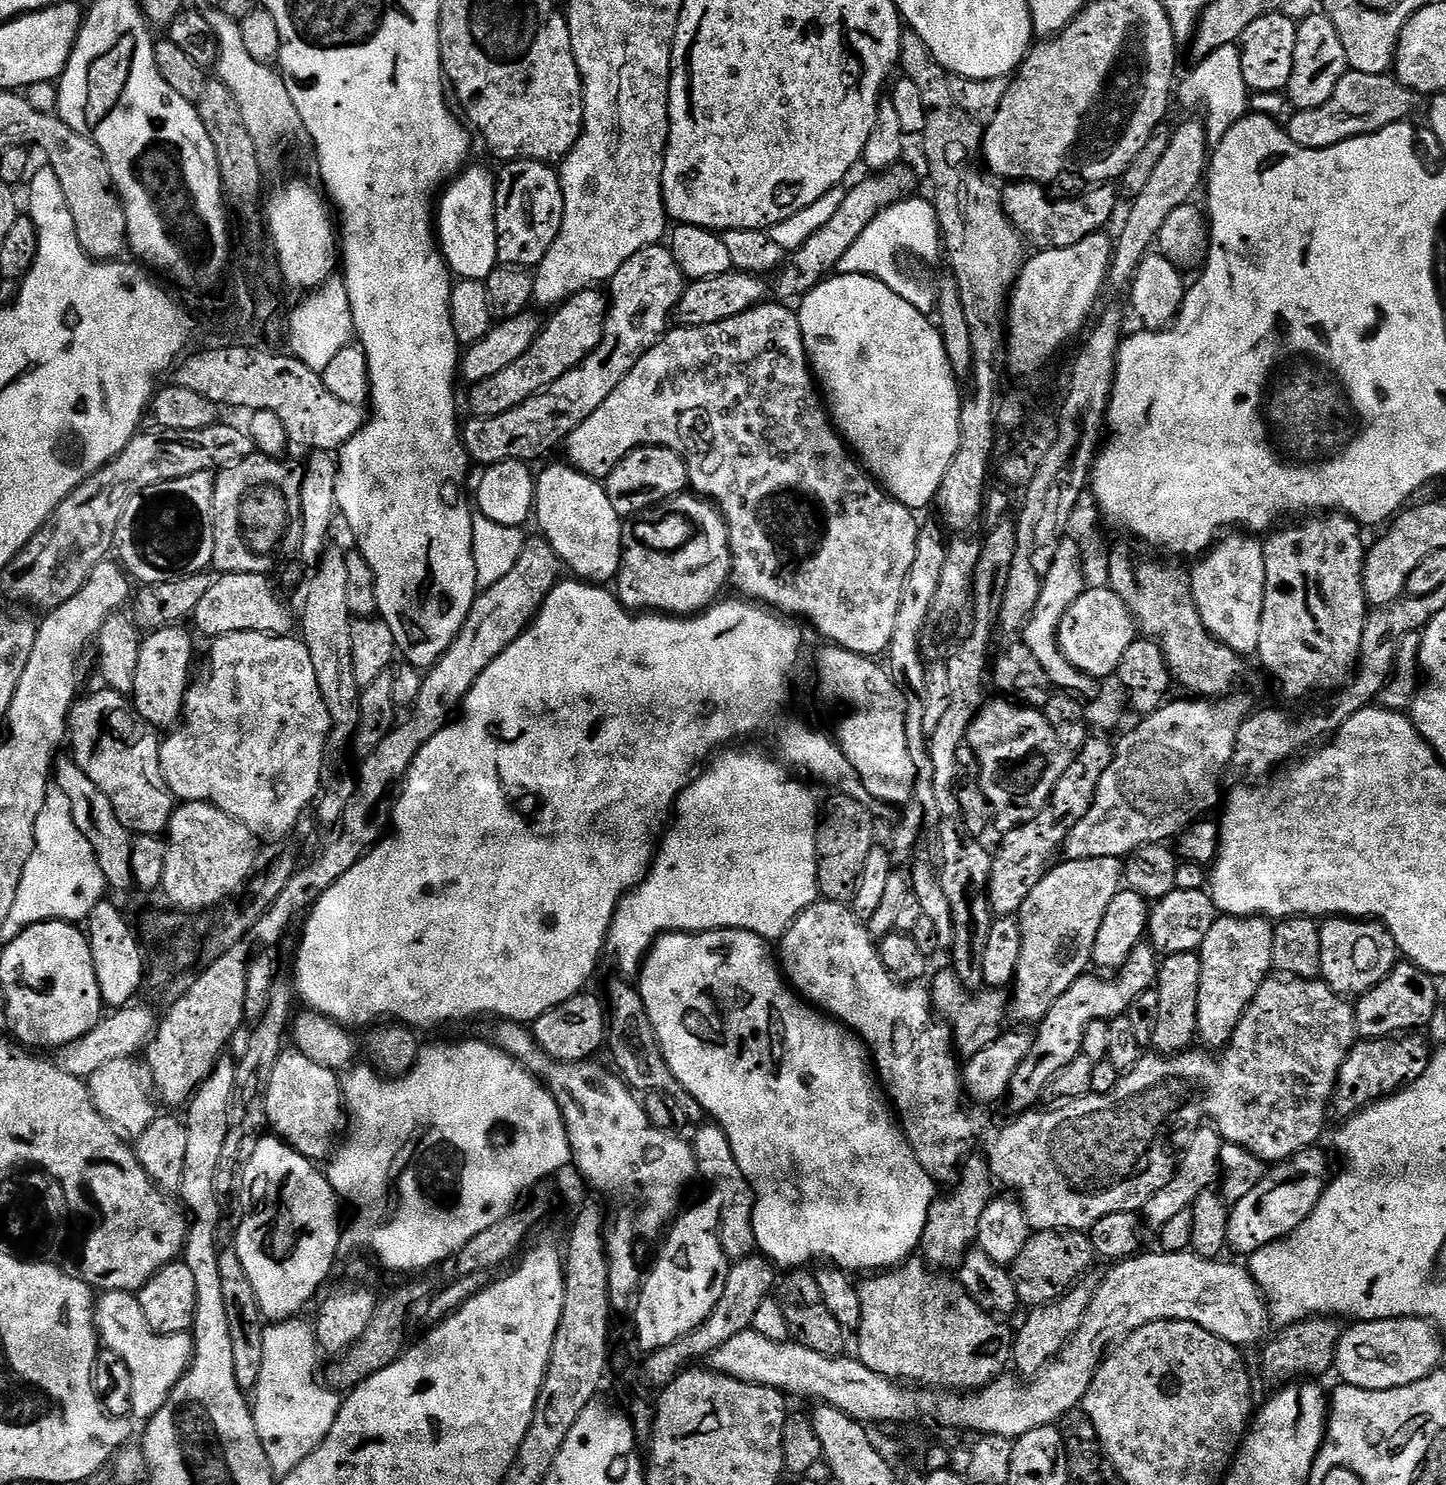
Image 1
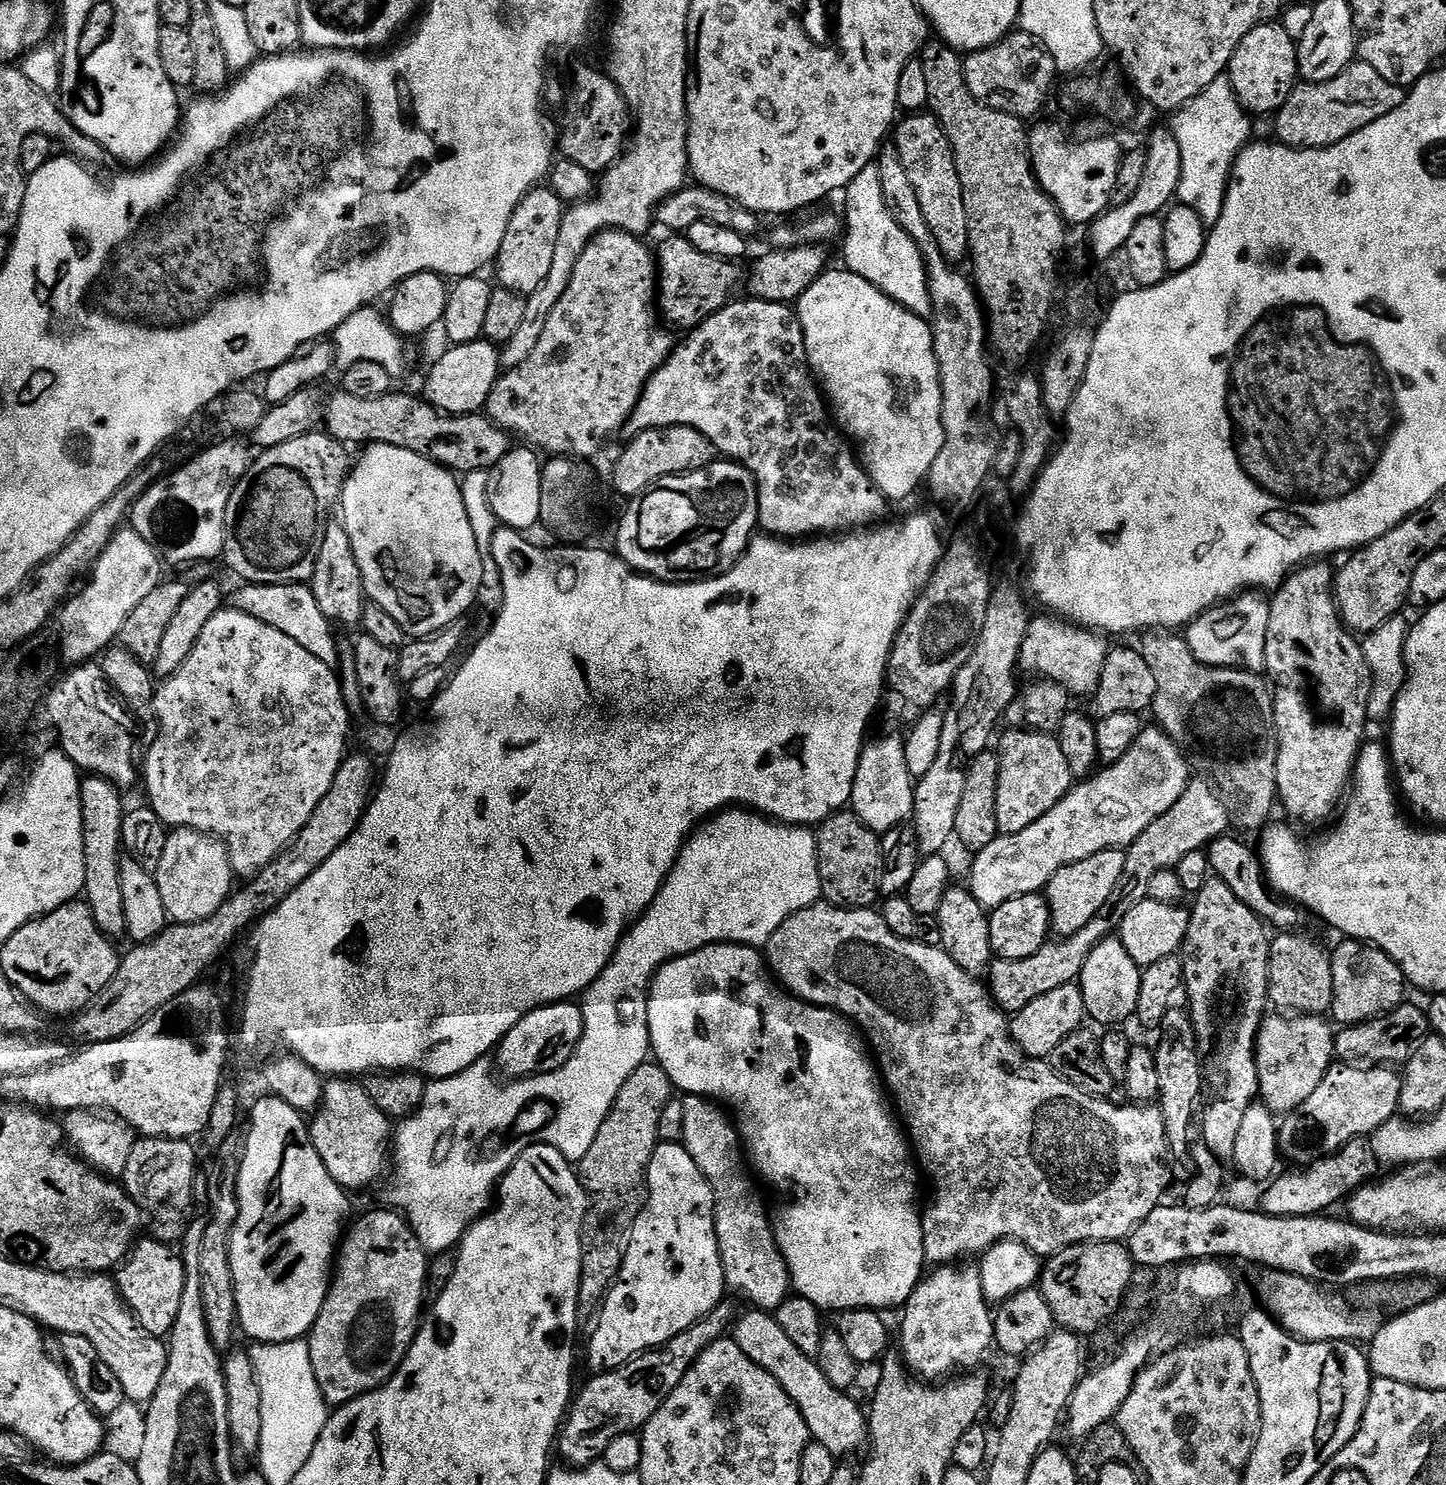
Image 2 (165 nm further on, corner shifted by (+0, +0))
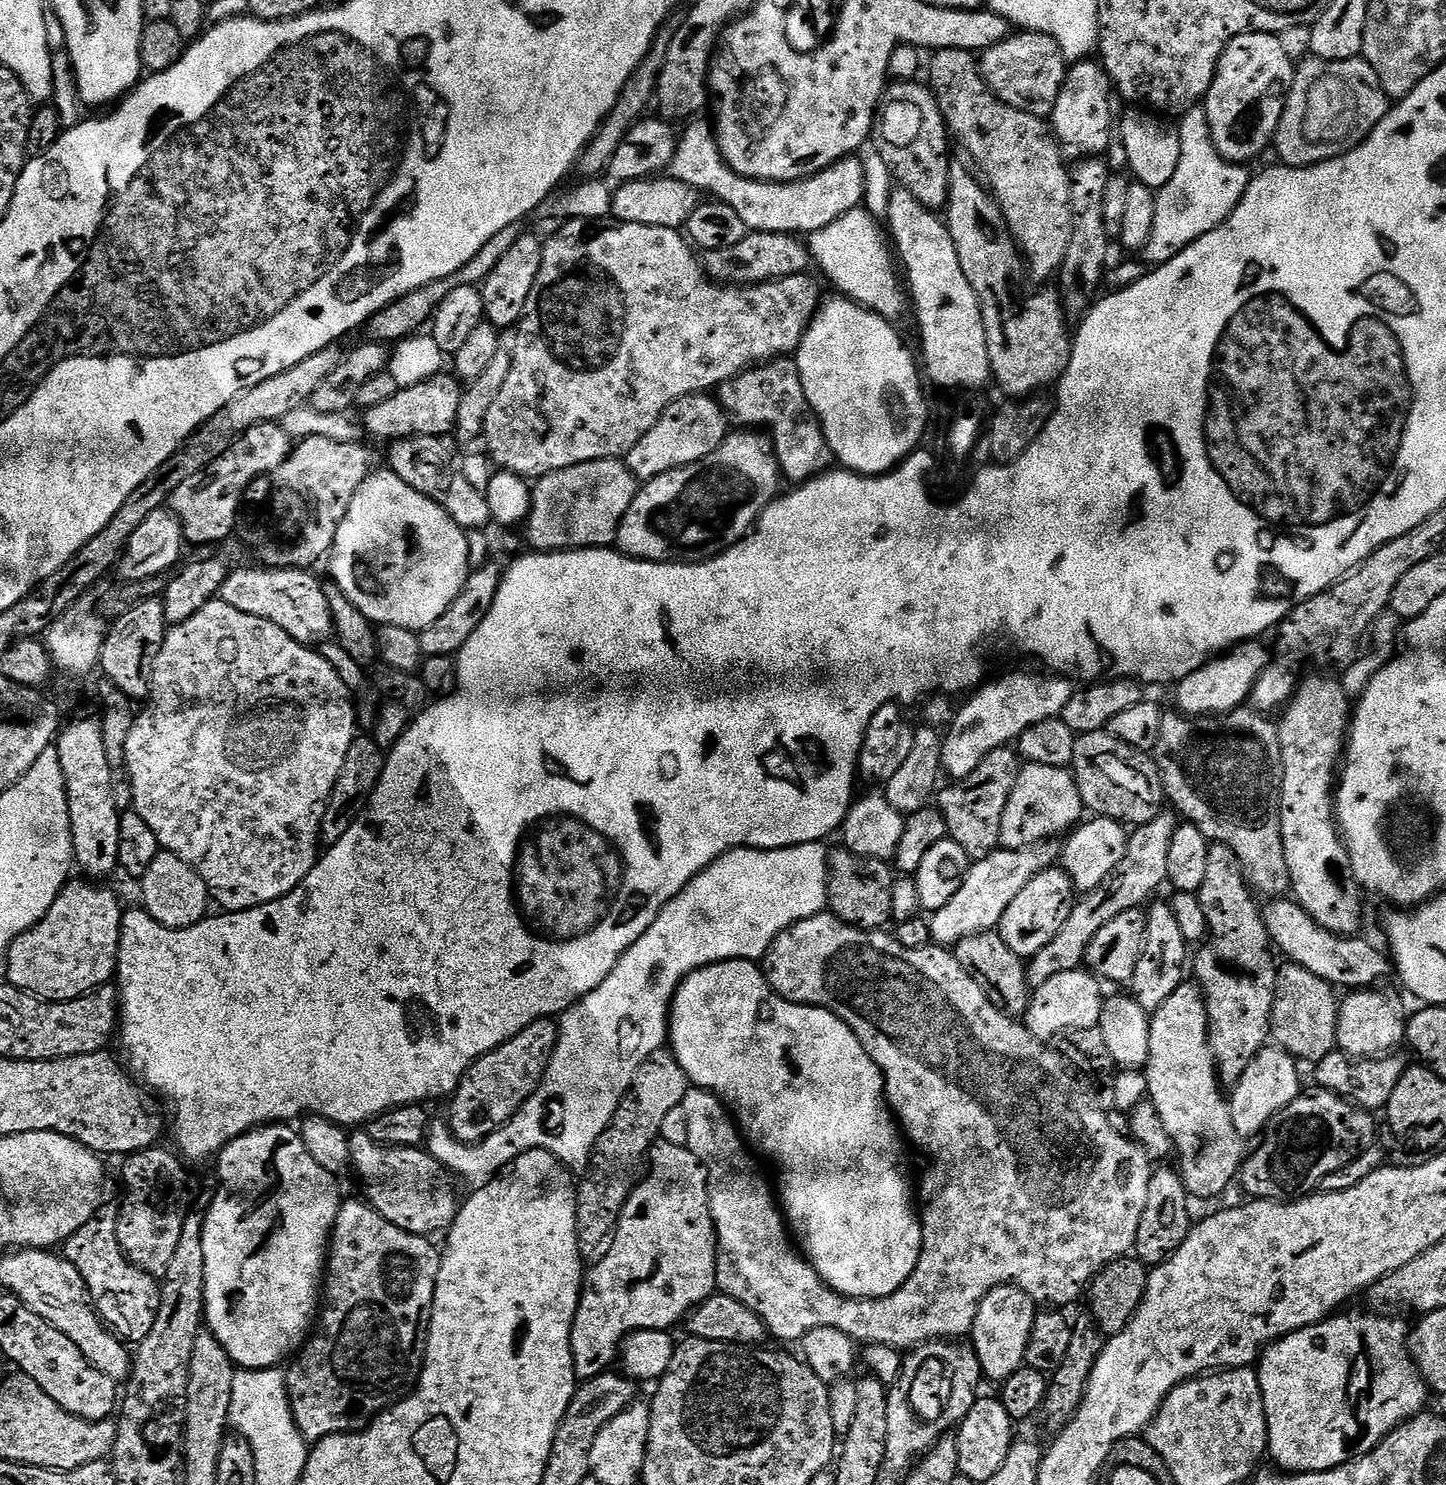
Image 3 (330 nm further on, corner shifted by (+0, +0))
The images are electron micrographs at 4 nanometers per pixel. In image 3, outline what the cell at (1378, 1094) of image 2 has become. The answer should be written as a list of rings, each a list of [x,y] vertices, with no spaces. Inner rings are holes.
[[[1316,1086],[1313,1089],[1313,1092],[1305,1091],[1297,1096],[1294,1102],[1290,1102],[1290,1106],[1274,1114],[1274,1118],[1270,1118],[1259,1137],[1260,1145],[1253,1152],[1251,1149],[1247,1153],[1238,1180],[1249,1197],[1291,1202],[1313,1195],[1323,1185],[1325,1178],[1342,1170],[1356,1159],[1361,1147],[1359,1144],[1375,1130],[1376,1124],[1372,1121],[1371,1111],[1357,1108],[1352,1101],[1344,1100],[1338,1094],[1327,1092],[1322,1087]]]

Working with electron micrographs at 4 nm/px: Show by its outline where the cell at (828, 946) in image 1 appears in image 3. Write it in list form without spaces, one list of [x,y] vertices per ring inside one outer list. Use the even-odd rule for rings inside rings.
[[[825,910],[816,916],[796,921],[785,932],[778,934],[778,938],[774,938],[763,958],[762,971],[775,995],[792,1004],[809,1004],[815,1008],[830,1010],[838,1019],[846,1022],[846,1026],[850,1026],[858,1042],[862,1042],[866,1054],[874,1058],[878,1070],[884,1076],[884,1094],[889,1109],[894,1113],[907,1143],[909,1145],[912,1143],[928,1159],[924,1181],[918,1184],[918,1200],[919,1203],[920,1200],[924,1203],[924,1212],[922,1208],[924,1247],[920,1250],[916,1268],[898,1291],[889,1296],[879,1296],[877,1300],[858,1300],[835,1292],[814,1271],[812,1265],[790,1239],[790,1232],[778,1207],[773,1185],[769,1181],[768,1185],[752,1169],[752,1164],[748,1161],[750,1152],[742,1139],[741,1129],[726,1111],[724,1101],[717,1100],[713,1093],[695,1086],[689,1087],[688,1093],[684,1095],[682,1106],[686,1110],[686,1127],[690,1130],[687,1149],[699,1158],[710,1181],[712,1222],[716,1226],[716,1287],[723,1295],[749,1307],[762,1320],[769,1333],[773,1337],[776,1335],[780,1340],[799,1342],[810,1330],[818,1330],[818,1326],[834,1326],[834,1330],[842,1330],[842,1334],[846,1334],[860,1346],[877,1344],[899,1350],[911,1350],[929,1342],[956,1342],[971,1333],[976,1312],[983,1299],[996,1287],[1004,1285],[1022,1289],[1040,1306],[1072,1304],[1079,1296],[1081,1299],[1085,1295],[1085,1286],[1091,1284],[1092,1279],[1102,1268],[1115,1260],[1127,1257],[1135,1249],[1138,1222],[1142,1222],[1142,1210],[1146,1210],[1146,1194],[1150,1191],[1150,1178],[1154,1171],[1153,1161],[1127,1135],[1115,1133],[1101,1109],[1082,1100],[1076,1091],[1073,1078],[1063,1072],[1065,1065],[1061,1057],[1053,1054],[1035,1036],[1030,1035],[1019,1019],[999,1012],[990,1002],[990,998],[986,998],[986,994],[978,990],[974,978],[970,978],[970,974],[966,974],[962,966],[958,966],[955,955],[947,947],[929,946],[918,950],[906,950],[906,946],[896,941],[895,935],[888,933],[887,936],[886,933],[884,930],[851,928],[849,924],[832,915],[831,911]]]

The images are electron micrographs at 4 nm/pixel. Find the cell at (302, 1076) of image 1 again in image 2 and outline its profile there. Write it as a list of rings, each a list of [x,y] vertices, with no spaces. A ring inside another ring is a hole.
[[[352,1078],[329,1079],[319,1109],[311,1117],[310,1129],[314,1150],[318,1150],[333,1184],[345,1190],[368,1188],[383,1174],[384,1159],[390,1156],[394,1124],[370,1102],[363,1083]]]

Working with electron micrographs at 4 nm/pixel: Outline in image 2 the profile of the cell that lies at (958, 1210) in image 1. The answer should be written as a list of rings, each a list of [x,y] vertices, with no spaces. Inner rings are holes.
[[[940,1266],[929,1271],[902,1304],[904,1317],[900,1320],[898,1352],[908,1371],[925,1382],[940,1382],[945,1378],[955,1377],[965,1370],[979,1369],[976,1367],[983,1362],[984,1355],[989,1351],[988,1356],[994,1348],[996,1339],[994,1312],[983,1294],[979,1267],[956,1267],[960,1266]]]

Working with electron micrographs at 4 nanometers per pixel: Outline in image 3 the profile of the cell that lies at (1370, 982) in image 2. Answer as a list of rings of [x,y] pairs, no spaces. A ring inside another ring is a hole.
[[[1377,986],[1375,988],[1362,988],[1359,990],[1352,990],[1347,993],[1348,996],[1345,1000],[1341,999],[1339,1001],[1336,1013],[1338,1014],[1338,1030],[1336,1031],[1336,1047],[1339,1051],[1343,1052],[1345,1056],[1349,1058],[1355,1058],[1357,1060],[1374,1060],[1382,1056],[1386,1056],[1397,1051],[1396,1048],[1399,1044],[1403,1045],[1405,1043],[1406,1037],[1408,1035],[1408,1017],[1410,1015],[1409,1009],[1404,1009],[1404,1000],[1396,992],[1391,992],[1390,989],[1384,988],[1388,986]]]

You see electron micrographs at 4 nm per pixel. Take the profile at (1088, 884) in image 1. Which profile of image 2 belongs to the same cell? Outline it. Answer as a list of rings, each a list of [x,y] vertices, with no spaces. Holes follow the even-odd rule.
[[[1104,849],[1096,852],[1084,861],[1074,862],[1072,865],[1062,866],[1054,878],[1050,878],[1046,895],[1048,897],[1048,909],[1052,912],[1052,932],[1057,937],[1072,936],[1101,910],[1110,894],[1113,893],[1115,884],[1122,878],[1125,861],[1123,851]]]

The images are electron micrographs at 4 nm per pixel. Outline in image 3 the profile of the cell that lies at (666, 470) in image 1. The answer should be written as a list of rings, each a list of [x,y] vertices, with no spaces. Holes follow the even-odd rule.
[[[708,394],[683,396],[660,415],[649,432],[638,438],[636,445],[627,454],[626,463],[637,481],[647,482],[675,468],[696,464],[702,458],[714,454],[714,450],[721,448],[729,432],[730,421],[724,415],[719,399]]]

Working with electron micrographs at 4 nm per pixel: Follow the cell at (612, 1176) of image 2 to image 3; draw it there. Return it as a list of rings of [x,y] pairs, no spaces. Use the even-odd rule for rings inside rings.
[[[668,1046],[654,1050],[654,1054],[650,1054],[634,1074],[627,1094],[620,1100],[618,1110],[614,1110],[612,1121],[591,1150],[590,1163],[582,1176],[584,1181],[578,1184],[576,1251],[583,1263],[585,1260],[585,1265],[597,1264],[602,1257],[610,1254],[610,1246],[614,1246],[616,1223],[620,1221],[622,1210],[636,1189],[646,1157],[660,1140],[662,1121],[670,1110],[683,1105],[689,1087],[688,1076]]]

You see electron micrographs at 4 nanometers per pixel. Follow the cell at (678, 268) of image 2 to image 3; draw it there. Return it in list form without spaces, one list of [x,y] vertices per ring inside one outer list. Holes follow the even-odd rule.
[[[749,231],[742,242],[723,250],[704,252],[702,263],[705,272],[717,282],[727,284],[765,284],[771,280],[781,280],[791,276],[803,276],[810,268],[808,245],[799,235],[790,232]]]

